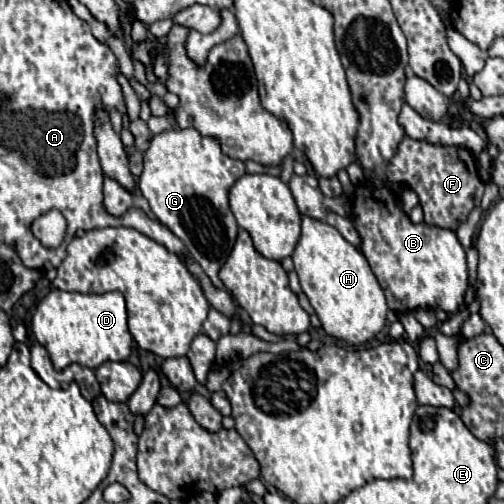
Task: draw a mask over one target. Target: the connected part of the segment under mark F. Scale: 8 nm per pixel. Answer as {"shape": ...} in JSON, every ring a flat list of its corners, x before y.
{"shape":[[405,137,399,151,387,165,387,179,393,183,407,183,417,195,425,211,425,223,455,229,467,219,471,209,483,195,483,181,477,171,477,161,467,149,427,145]]}

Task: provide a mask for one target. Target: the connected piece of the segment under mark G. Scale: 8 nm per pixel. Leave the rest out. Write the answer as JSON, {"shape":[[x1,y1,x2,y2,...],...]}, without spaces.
{"shape":[[169,129,159,135,153,135,149,149,143,159,143,173,139,177,139,191,149,201,153,215,167,225,189,249,189,255,201,265,205,275,213,281,217,289,225,289,221,279,217,277,219,269,227,261,235,237,237,237,237,221,229,209,227,193,231,185,245,173,245,163,239,159,231,159,221,151,221,145,215,137,203,137,197,129]]}

